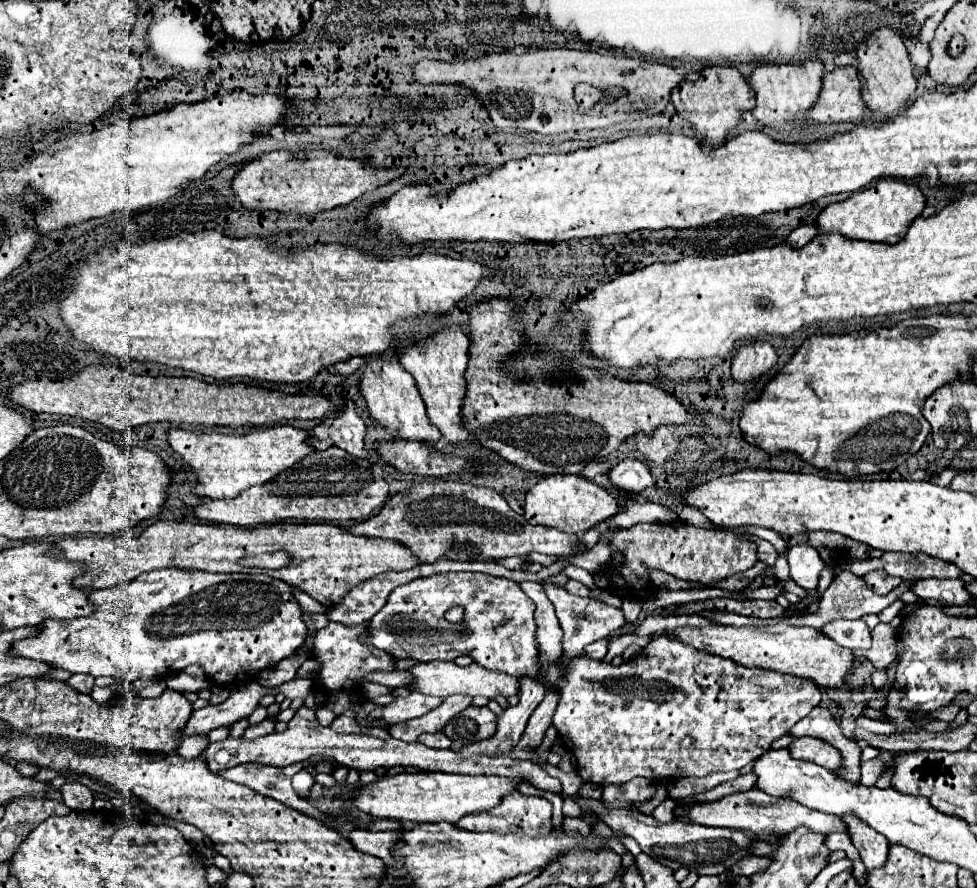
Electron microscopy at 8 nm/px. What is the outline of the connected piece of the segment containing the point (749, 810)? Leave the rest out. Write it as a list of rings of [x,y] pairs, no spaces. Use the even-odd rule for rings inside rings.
[[[753,787],[745,793],[733,793],[725,795],[717,801],[711,801],[707,805],[695,805],[683,821],[691,821],[697,825],[707,825],[707,827],[727,827],[727,829],[739,829],[739,831],[749,831],[749,833],[759,833],[759,831],[769,831],[775,835],[787,835],[795,827],[807,827],[811,831],[829,835],[833,831],[845,831],[843,821],[837,815],[827,815],[819,813],[813,809],[807,809],[805,805],[799,805],[797,801],[791,801],[789,797],[771,797],[763,793],[761,789]]]

